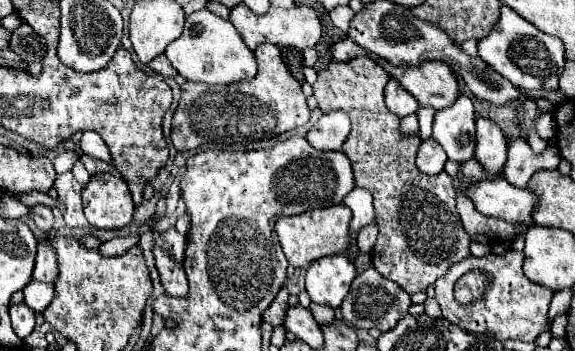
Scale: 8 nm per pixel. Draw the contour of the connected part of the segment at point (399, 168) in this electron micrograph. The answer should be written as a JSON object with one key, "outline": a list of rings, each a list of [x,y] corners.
{"outline":[[[354,58],[348,62],[330,62],[328,68],[318,72],[318,80],[314,82],[314,98],[322,112],[342,110],[350,116],[352,132],[346,138],[342,152],[352,162],[356,186],[366,188],[374,196],[374,212],[378,224],[378,240],[372,252],[374,268],[388,280],[400,284],[408,294],[416,294],[432,286],[446,270],[470,256],[470,236],[464,232],[460,224],[460,216],[456,212],[456,192],[452,178],[446,172],[438,176],[426,176],[416,168],[416,152],[420,146],[420,136],[404,136],[400,132],[400,118],[390,114],[384,104],[384,86],[390,80],[386,70],[378,66],[372,58]]]}

